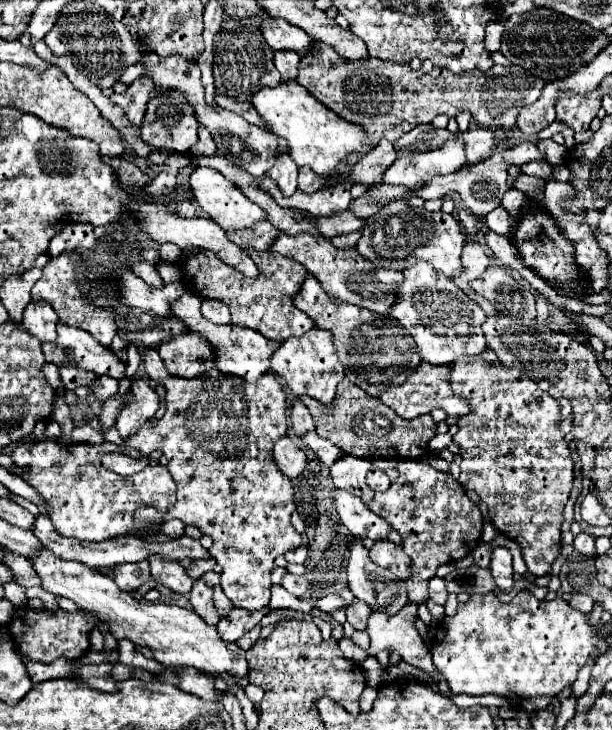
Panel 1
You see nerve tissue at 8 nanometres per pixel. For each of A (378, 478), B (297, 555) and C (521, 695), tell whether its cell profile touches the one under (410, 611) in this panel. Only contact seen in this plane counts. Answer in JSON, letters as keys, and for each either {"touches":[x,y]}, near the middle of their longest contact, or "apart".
{"A":"apart","B":"apart","C":{"touches":[439,671]}}

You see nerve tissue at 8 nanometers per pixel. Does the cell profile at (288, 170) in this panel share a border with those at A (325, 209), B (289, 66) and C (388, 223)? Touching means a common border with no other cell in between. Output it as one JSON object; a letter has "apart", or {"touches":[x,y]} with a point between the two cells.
{"A":{"touches":[279,187]},"B":"apart","C":"apart"}

